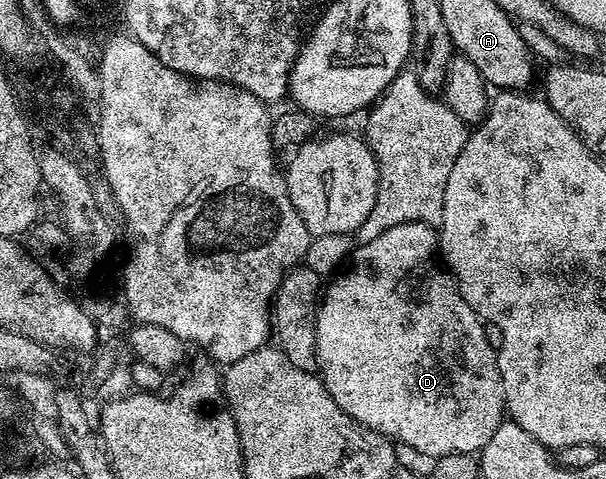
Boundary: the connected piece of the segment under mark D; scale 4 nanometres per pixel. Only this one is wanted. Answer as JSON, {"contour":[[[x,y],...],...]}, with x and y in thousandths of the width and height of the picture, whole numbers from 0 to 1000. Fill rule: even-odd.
{"contour":[[[668,463],[662,472],[642,472],[635,489],[622,489],[616,505],[592,509],[587,520],[579,534],[579,553],[566,570],[561,566],[545,587],[548,593],[541,601],[538,595],[520,645],[520,704],[523,706],[520,756],[523,783],[531,793],[536,814],[543,814],[550,839],[556,839],[556,848],[563,848],[563,856],[583,871],[591,885],[624,902],[629,910],[637,910],[647,923],[682,931],[682,939],[695,939],[695,948],[723,956],[762,944],[779,948],[795,944],[807,914],[820,906],[820,889],[833,875],[833,814],[823,779],[820,727],[814,710],[810,718],[809,706],[804,704],[805,687],[799,670],[790,666],[789,656],[774,639],[774,630],[767,630],[749,582],[728,557],[721,541],[719,478],[713,470],[695,463]]]}

